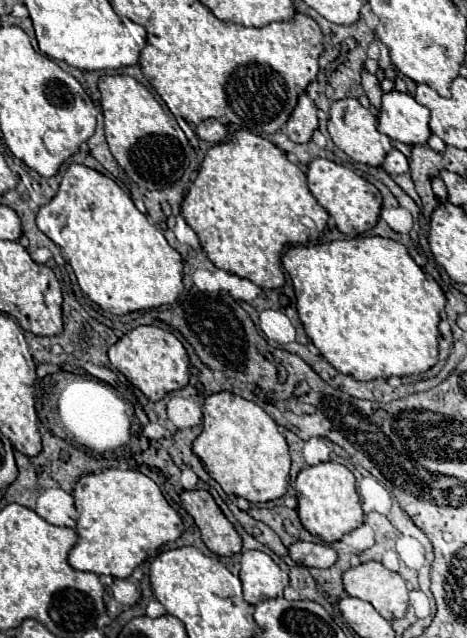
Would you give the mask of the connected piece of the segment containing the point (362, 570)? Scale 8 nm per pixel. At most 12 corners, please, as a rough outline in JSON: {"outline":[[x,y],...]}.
{"outline":[[380,562],[344,574],[350,596],[390,622],[408,610],[406,580]]}

